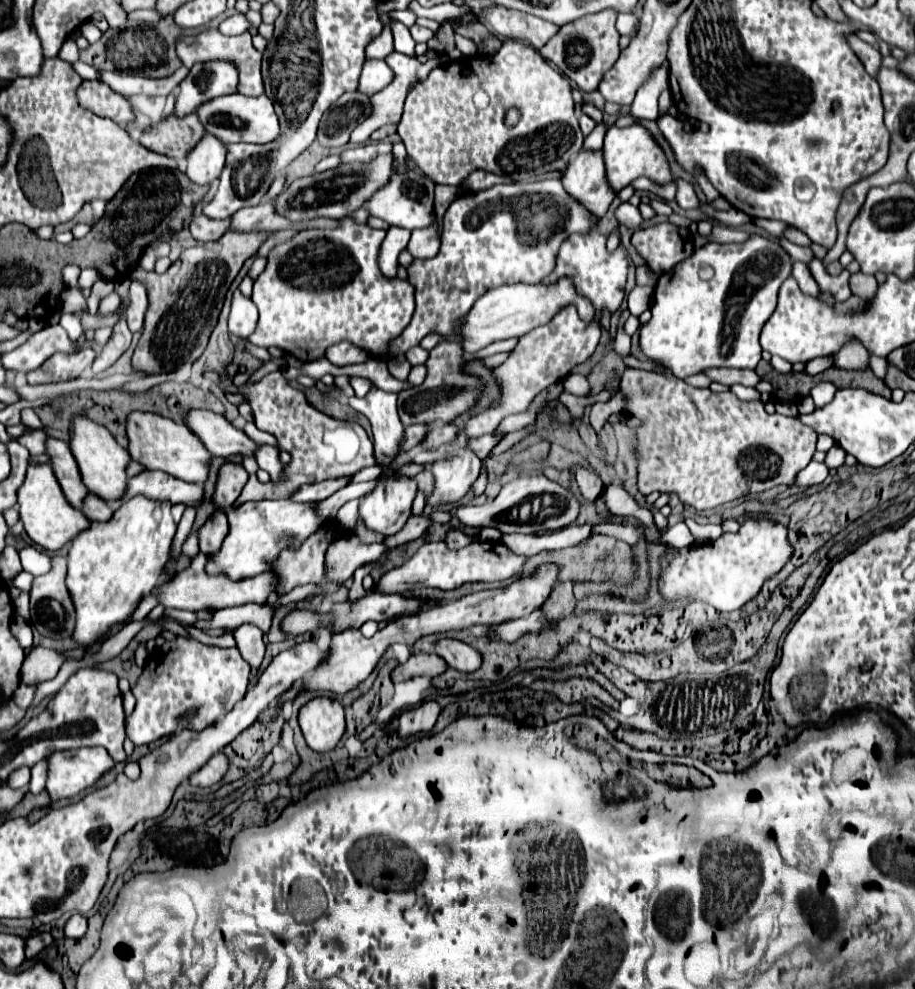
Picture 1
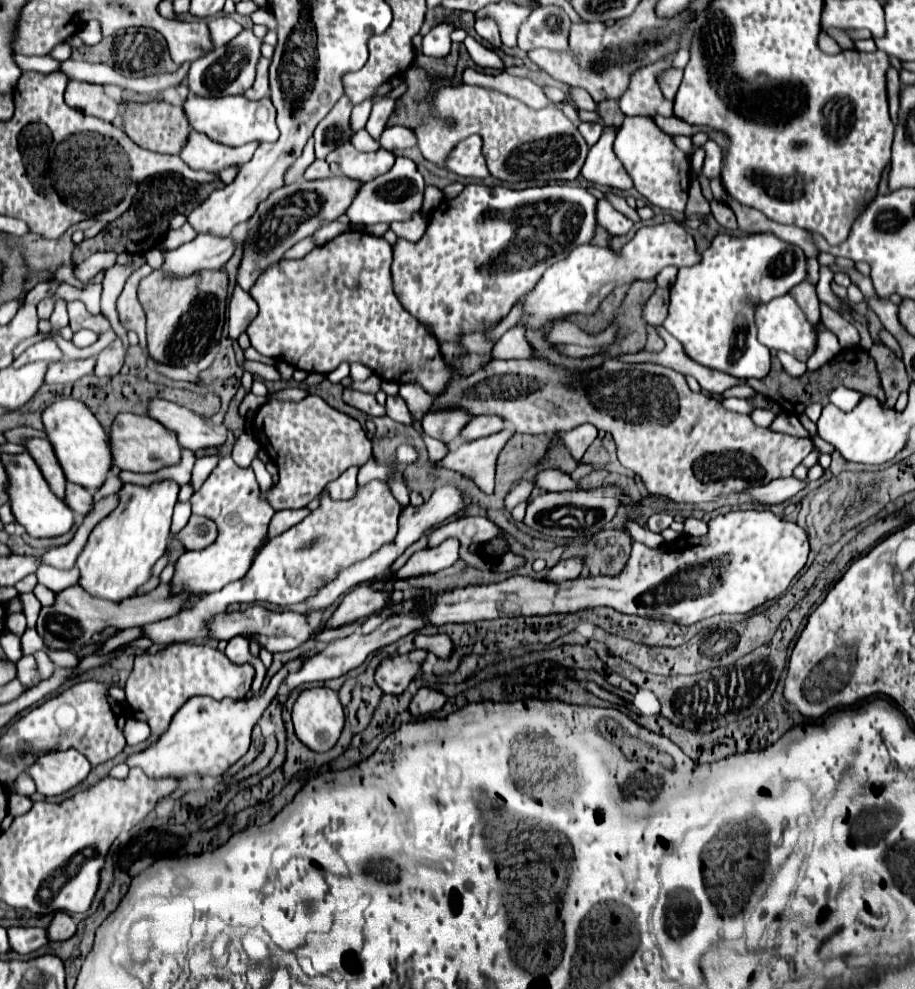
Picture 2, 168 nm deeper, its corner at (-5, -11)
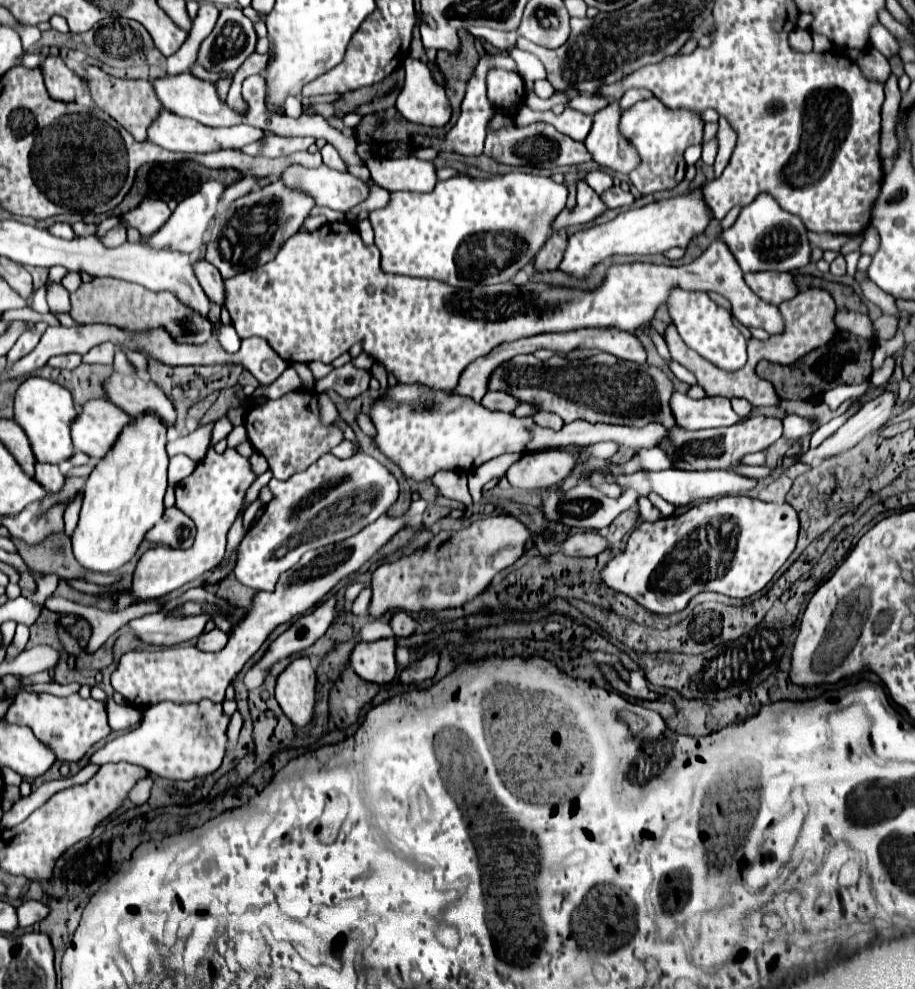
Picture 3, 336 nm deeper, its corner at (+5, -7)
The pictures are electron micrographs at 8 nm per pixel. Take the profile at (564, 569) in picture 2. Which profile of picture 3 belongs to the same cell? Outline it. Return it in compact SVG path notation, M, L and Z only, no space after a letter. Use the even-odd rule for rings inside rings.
M598 532L574 534L562 542L562 552L566 556L596 556L606 548L608 548L608 542Z

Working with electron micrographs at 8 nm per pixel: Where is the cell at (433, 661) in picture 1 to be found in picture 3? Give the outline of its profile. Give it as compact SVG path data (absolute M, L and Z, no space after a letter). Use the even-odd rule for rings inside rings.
M384 638L378 642L362 642L356 644L352 652L352 668L354 672L372 684L390 684L396 678L396 640Z

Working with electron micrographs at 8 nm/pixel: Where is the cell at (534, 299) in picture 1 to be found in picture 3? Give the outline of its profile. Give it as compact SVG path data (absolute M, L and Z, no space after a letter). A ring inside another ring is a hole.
M700 190L690 192L688 196L658 200L642 208L634 208L618 214L616 220L592 226L586 230L578 230L568 238L568 246L564 250L564 258L558 270L568 272L572 278L582 280L588 278L592 268L612 256L652 256L662 254L670 248L686 248L690 238L704 232L710 220L710 208L704 204Z

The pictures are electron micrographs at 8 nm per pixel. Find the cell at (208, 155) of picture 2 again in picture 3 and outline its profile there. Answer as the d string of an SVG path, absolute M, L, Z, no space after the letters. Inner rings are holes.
M162 112L160 118L148 128L148 140L152 144L158 144L170 152L182 152L182 154L196 154L196 152L218 152L218 150L238 150L246 144L252 144L262 138L264 132L258 128L238 126L238 128L208 128L194 120L184 120L172 112Z

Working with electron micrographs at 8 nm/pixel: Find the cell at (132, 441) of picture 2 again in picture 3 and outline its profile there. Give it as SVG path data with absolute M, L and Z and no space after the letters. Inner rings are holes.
M90 400L78 414L76 424L72 424L74 448L100 460L114 448L124 426L130 422L132 418L110 400Z

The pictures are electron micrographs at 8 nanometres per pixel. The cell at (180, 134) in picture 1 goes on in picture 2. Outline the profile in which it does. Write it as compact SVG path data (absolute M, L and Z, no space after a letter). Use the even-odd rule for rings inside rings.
M152 100L152 102L144 102L144 104L126 102L122 118L124 118L124 132L140 148L162 152L162 154L178 154L190 132L190 124L184 116L182 106L174 106L164 100Z

